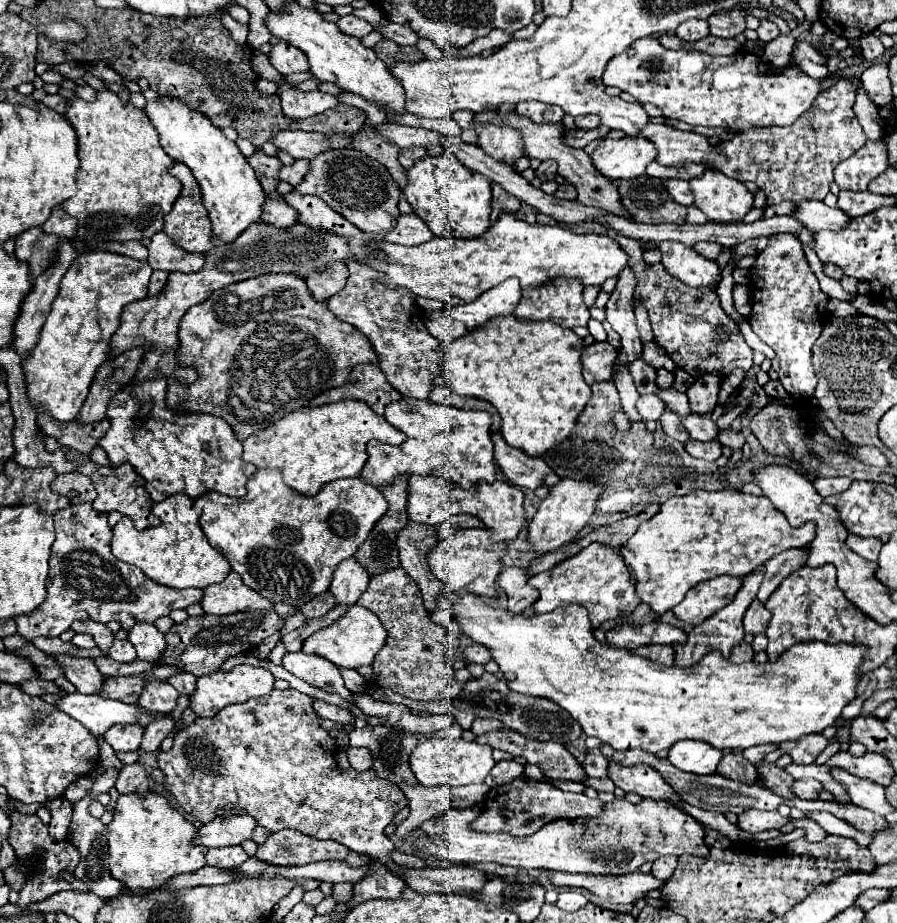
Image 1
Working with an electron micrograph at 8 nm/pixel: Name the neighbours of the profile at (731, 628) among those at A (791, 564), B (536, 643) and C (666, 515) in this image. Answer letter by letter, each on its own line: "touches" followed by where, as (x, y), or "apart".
A: touches (761, 582)
B: touches (685, 667)
C: touches (751, 571)

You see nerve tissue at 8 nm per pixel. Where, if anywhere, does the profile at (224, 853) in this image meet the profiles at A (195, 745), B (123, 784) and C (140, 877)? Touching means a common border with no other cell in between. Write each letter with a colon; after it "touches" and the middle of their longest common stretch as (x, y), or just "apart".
A: apart
B: apart
C: touches (205, 856)

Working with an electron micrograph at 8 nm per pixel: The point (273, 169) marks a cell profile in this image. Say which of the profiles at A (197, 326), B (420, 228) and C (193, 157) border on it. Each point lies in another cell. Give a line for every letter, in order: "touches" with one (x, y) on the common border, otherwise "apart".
A: apart
B: apart
C: touches (256, 176)

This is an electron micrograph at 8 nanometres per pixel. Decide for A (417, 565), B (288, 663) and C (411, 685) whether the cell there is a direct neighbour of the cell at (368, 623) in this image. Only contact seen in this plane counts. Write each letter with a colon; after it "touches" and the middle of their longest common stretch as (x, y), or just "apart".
A: apart
B: touches (320, 656)
C: touches (381, 624)

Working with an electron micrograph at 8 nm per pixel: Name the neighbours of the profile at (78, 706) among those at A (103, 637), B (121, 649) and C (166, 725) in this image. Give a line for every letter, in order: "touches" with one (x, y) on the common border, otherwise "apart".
A: apart
B: apart
C: touches (151, 721)

